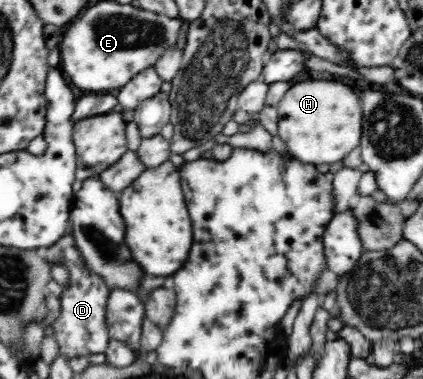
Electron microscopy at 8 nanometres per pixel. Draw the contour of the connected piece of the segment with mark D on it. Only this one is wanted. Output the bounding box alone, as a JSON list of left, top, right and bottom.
[42,233,110,363]

